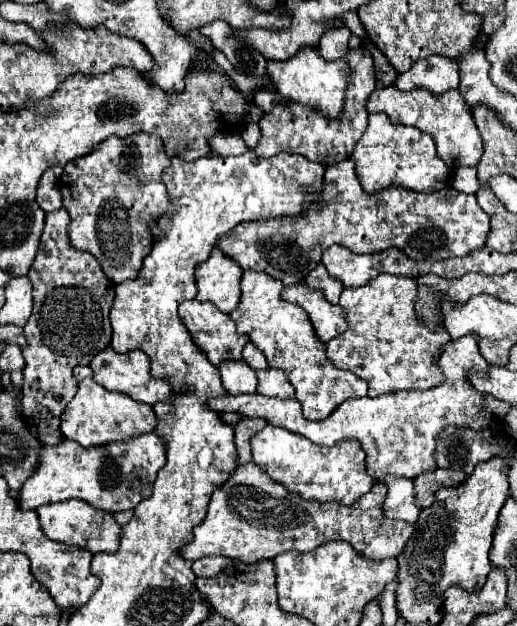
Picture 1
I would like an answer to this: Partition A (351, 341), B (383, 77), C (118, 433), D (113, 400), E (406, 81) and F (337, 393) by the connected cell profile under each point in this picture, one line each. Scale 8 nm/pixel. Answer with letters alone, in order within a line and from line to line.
A
B
C D
E
F

